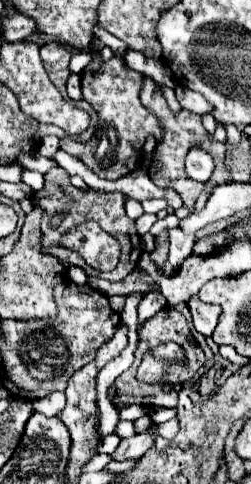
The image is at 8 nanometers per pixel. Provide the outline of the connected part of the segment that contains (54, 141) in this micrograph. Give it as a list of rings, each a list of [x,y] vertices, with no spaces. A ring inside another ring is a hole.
[[[47,136],[39,148],[39,154],[45,158],[53,158],[53,154],[59,150],[59,138],[55,136]]]

